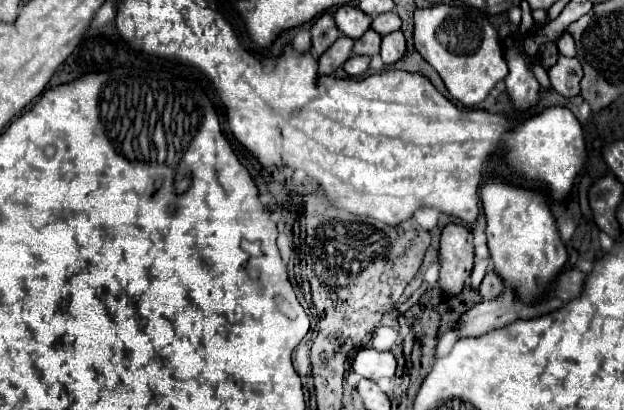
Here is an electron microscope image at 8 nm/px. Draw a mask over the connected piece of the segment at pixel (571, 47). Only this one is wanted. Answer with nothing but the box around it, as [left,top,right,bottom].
[557,34,575,56]

